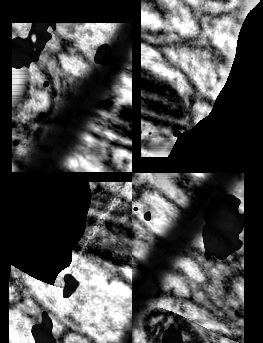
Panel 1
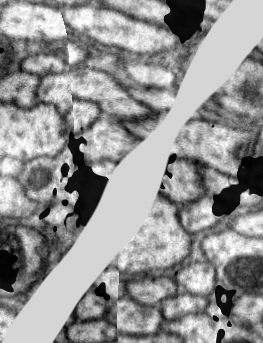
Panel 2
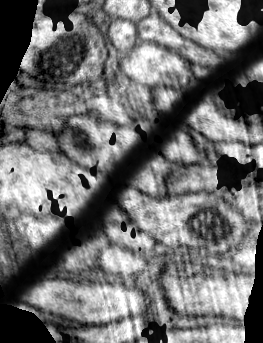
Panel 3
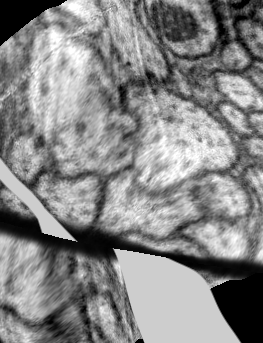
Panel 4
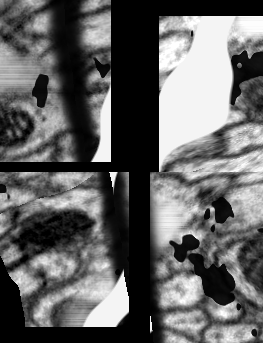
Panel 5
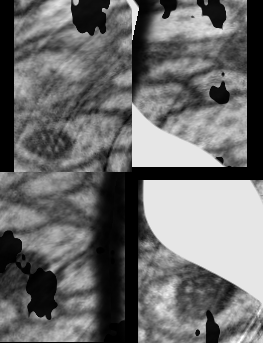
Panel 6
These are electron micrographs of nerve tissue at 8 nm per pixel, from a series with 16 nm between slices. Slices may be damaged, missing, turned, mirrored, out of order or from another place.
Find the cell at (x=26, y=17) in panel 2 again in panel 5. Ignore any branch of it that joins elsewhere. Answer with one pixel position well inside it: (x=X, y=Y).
(x=172, y=54)

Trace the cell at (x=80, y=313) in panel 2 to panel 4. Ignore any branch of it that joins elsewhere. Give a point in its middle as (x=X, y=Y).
(x=235, y=56)

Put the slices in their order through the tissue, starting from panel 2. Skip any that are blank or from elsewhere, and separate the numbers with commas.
2, 6, 3, 5, 1, 4

